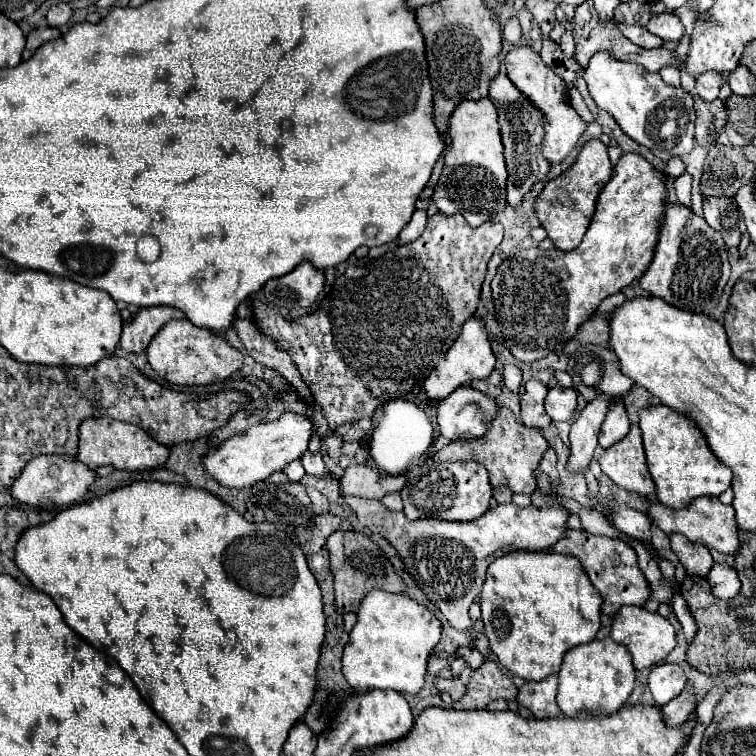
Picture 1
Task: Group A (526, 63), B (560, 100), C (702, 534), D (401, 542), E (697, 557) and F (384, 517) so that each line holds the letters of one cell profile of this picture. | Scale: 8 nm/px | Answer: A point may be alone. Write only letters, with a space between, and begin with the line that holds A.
A B
C
D F
E

